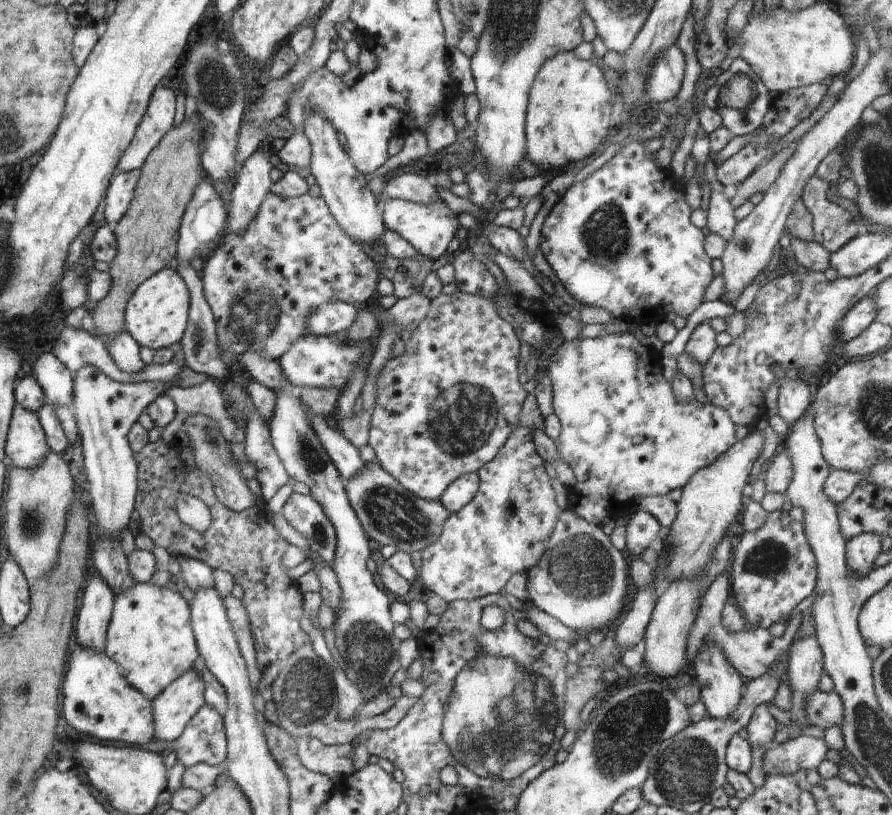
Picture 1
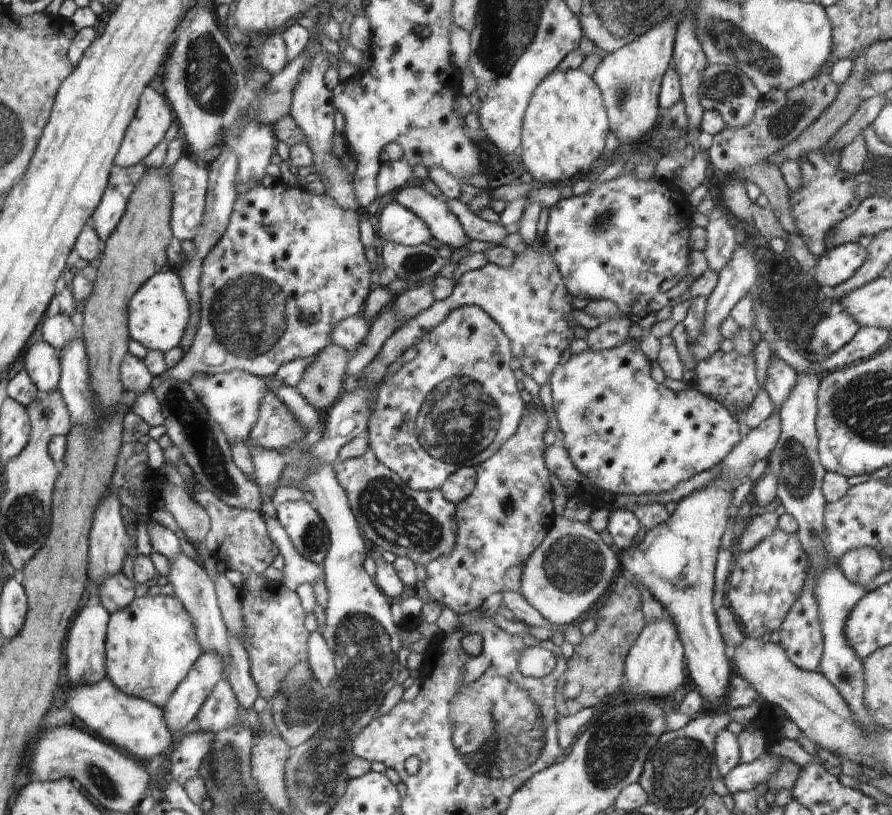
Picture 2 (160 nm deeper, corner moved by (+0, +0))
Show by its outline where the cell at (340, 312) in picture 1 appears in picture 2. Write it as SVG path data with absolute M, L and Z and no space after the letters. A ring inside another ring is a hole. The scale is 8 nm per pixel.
M362 314L348 317L335 326L331 332L331 342L348 351L350 356L365 342L370 327Z

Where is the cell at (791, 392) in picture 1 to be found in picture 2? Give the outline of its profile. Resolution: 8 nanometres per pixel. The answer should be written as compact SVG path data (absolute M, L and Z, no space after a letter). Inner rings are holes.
M775 359L769 362L765 390L774 405L780 406L788 398L796 381L796 369L793 369L786 361Z

